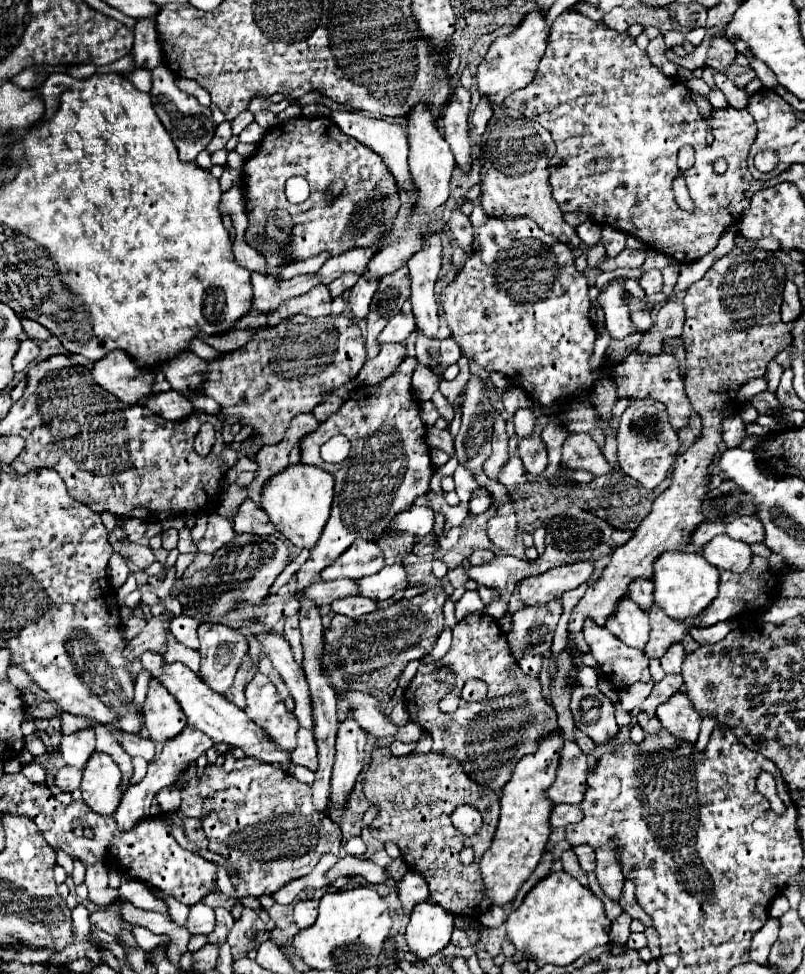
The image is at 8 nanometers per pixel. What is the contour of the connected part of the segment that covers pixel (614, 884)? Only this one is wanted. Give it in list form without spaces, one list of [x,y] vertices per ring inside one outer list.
[[[607,845],[607,847],[601,847],[595,851],[597,853],[597,881],[603,889],[603,893],[613,899],[613,901],[619,901],[619,895],[621,895],[621,889],[623,889],[623,873],[621,873],[621,867],[617,863],[617,857],[615,857],[615,847],[613,845]]]

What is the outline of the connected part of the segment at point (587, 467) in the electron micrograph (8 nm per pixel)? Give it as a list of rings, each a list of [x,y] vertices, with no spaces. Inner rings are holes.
[[[569,433],[561,447],[563,469],[581,469],[593,475],[611,473],[613,467],[605,461],[601,449],[587,433]]]

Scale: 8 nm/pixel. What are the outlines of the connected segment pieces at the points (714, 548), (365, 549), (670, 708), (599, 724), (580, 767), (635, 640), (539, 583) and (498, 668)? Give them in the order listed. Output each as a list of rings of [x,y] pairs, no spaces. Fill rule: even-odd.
[[[719,535],[703,547],[703,557],[719,571],[727,569],[733,573],[743,573],[751,563],[751,549],[743,541],[735,541],[729,535]]]
[[[367,539],[355,541],[343,555],[341,555],[341,565],[329,565],[319,573],[321,579],[361,579],[367,575],[373,575],[383,569],[383,551]]]
[[[677,691],[669,697],[669,701],[661,703],[657,707],[657,717],[661,719],[661,725],[667,727],[677,739],[691,743],[697,741],[701,717],[695,713],[695,707],[691,707],[691,701],[685,697],[685,693]]]
[[[575,685],[571,693],[571,713],[575,725],[595,743],[603,743],[619,731],[613,705],[599,689]]]
[[[565,739],[557,777],[555,777],[555,783],[547,789],[547,799],[553,803],[579,805],[587,787],[585,783],[587,771],[589,771],[589,765],[587,765],[585,753],[579,749],[577,743]]]
[[[623,597],[619,601],[619,609],[615,609],[615,617],[607,621],[605,625],[611,633],[615,633],[623,643],[637,647],[643,651],[647,639],[649,639],[649,619],[631,597]]]
[[[577,561],[573,565],[549,569],[547,573],[541,575],[531,575],[519,583],[519,597],[527,607],[547,605],[547,601],[561,599],[565,591],[571,591],[581,583],[589,581],[591,573],[593,573],[591,563]]]
[[[487,613],[469,615],[453,627],[451,649],[443,659],[429,665],[419,665],[417,675],[405,689],[403,703],[411,721],[415,721],[425,733],[431,735],[433,753],[455,757],[475,783],[493,791],[499,791],[509,781],[517,761],[523,755],[535,753],[543,739],[555,733],[563,735],[553,705],[543,697],[539,679],[529,677],[519,669],[519,665],[511,657],[503,631],[493,617],[487,617]],[[435,665],[449,665],[451,669],[455,669],[455,685],[445,687],[437,683],[433,675]],[[471,677],[487,681],[487,697],[479,703],[467,703],[459,699],[457,711],[441,711],[439,701],[443,699],[443,695],[461,695],[463,683]]]

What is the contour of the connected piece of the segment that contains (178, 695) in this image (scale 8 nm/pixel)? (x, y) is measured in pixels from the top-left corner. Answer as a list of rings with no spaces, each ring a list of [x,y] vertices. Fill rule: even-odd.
[[[145,651],[141,655],[141,663],[179,701],[179,705],[181,705],[181,709],[183,709],[183,713],[187,717],[187,727],[193,727],[193,729],[199,729],[199,731],[207,733],[213,741],[225,741],[231,747],[241,747],[247,755],[251,755],[251,757],[255,757],[255,759],[259,759],[263,763],[271,763],[271,765],[275,765],[275,767],[279,767],[283,771],[289,769],[289,765],[291,765],[289,753],[279,751],[269,741],[269,737],[245,715],[243,709],[239,709],[231,701],[227,701],[225,695],[213,691],[187,665],[183,665],[183,663],[165,663],[161,653],[151,653],[151,651]]]

